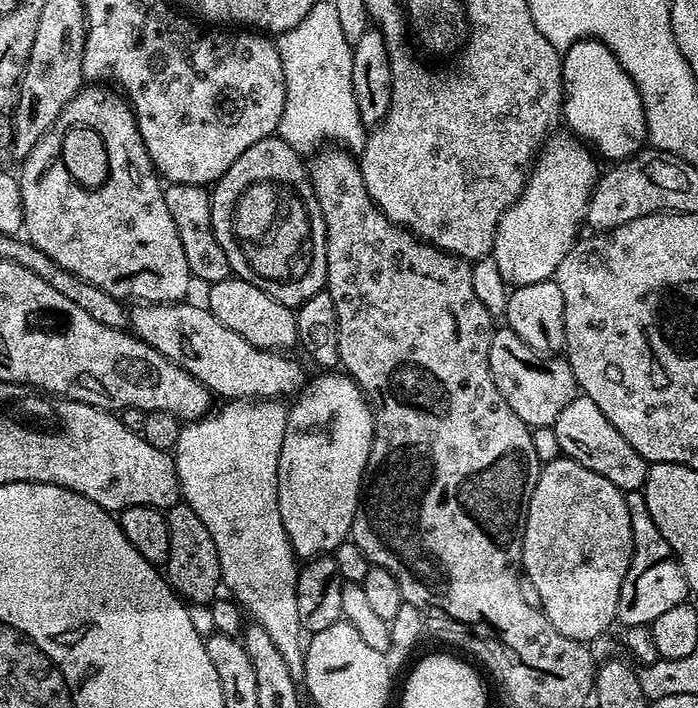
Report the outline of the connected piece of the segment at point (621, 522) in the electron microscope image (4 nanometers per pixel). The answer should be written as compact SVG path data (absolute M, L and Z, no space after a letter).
M561 458L540 469L526 518L522 572L539 591L544 617L554 626L554 630L558 630L558 634L566 634L566 638L595 642L616 620L622 582L632 557L630 510L624 498L625 493L606 482L602 474L586 470L586 466L576 460Z

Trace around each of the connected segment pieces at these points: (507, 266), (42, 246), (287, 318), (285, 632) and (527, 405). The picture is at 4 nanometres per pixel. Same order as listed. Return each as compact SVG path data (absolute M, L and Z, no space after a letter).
M571 134L556 135L549 135L544 141L522 194L504 211L496 227L490 255L498 262L498 271L509 286L553 279L588 215L588 199L598 179L597 157L583 140Z
M88 86L76 93L76 96L58 114L58 118L52 123L52 128L30 150L30 154L23 157L24 164L18 171L20 181L20 193L22 194L22 210L24 211L23 235L46 258L50 258L62 266L62 270L68 270L70 274L106 290L114 298L125 302L139 302L140 304L175 304L183 301L188 292L188 287L194 284L194 277L188 263L186 254L182 250L182 238L178 238L178 226L174 226L174 218L170 218L170 209L166 207L164 197L165 185L155 168L152 167L152 159L142 142L142 134L136 125L136 115L132 112L132 106L123 95L111 92L108 86Z
M229 278L211 285L207 289L208 301L206 307L209 312L222 322L234 334L246 338L246 342L255 348L261 348L263 352L278 352L288 350L296 344L296 313L282 302L270 298L266 290L258 290L245 280Z
M249 398L233 400L223 406L225 408L217 407L211 414L201 416L198 420L189 420L181 427L174 447L180 494L183 503L188 504L202 518L203 525L214 540L223 587L228 587L232 591L229 592L231 599L255 623L269 632L274 646L278 646L278 651L282 653L290 674L300 682L306 674L306 666L296 597L298 557L292 551L292 543L282 526L282 514L278 510L278 458L282 454L282 438L286 438L289 405L280 398Z
M507 326L493 331L488 361L498 394L510 402L510 410L514 410L514 414L518 414L518 418L522 418L531 429L555 425L558 414L562 414L578 394L574 370L563 355L537 352L526 346L522 338Z

